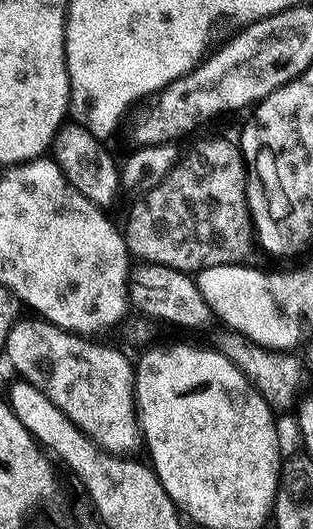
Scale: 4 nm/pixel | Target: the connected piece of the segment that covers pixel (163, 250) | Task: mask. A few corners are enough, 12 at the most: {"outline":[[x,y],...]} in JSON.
{"outline":[[195,176],[171,208],[152,188],[125,227],[136,261],[188,274],[244,263],[253,249],[246,184]]}

